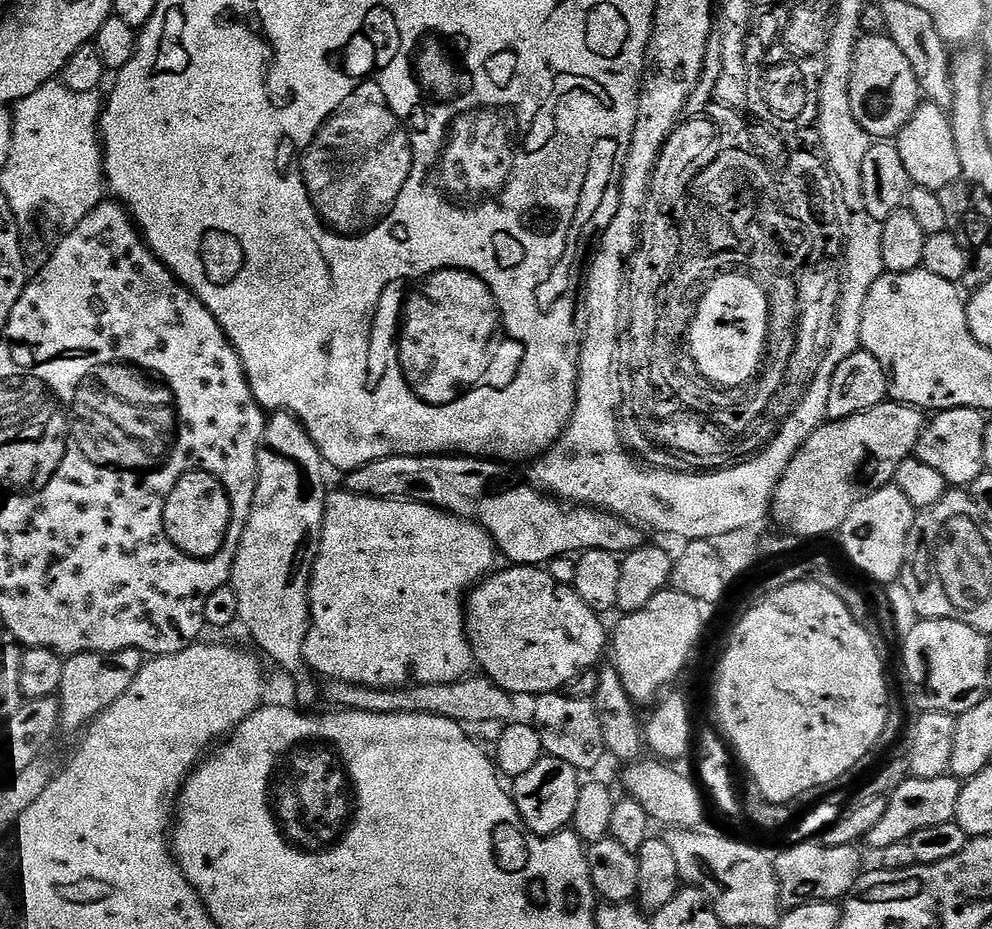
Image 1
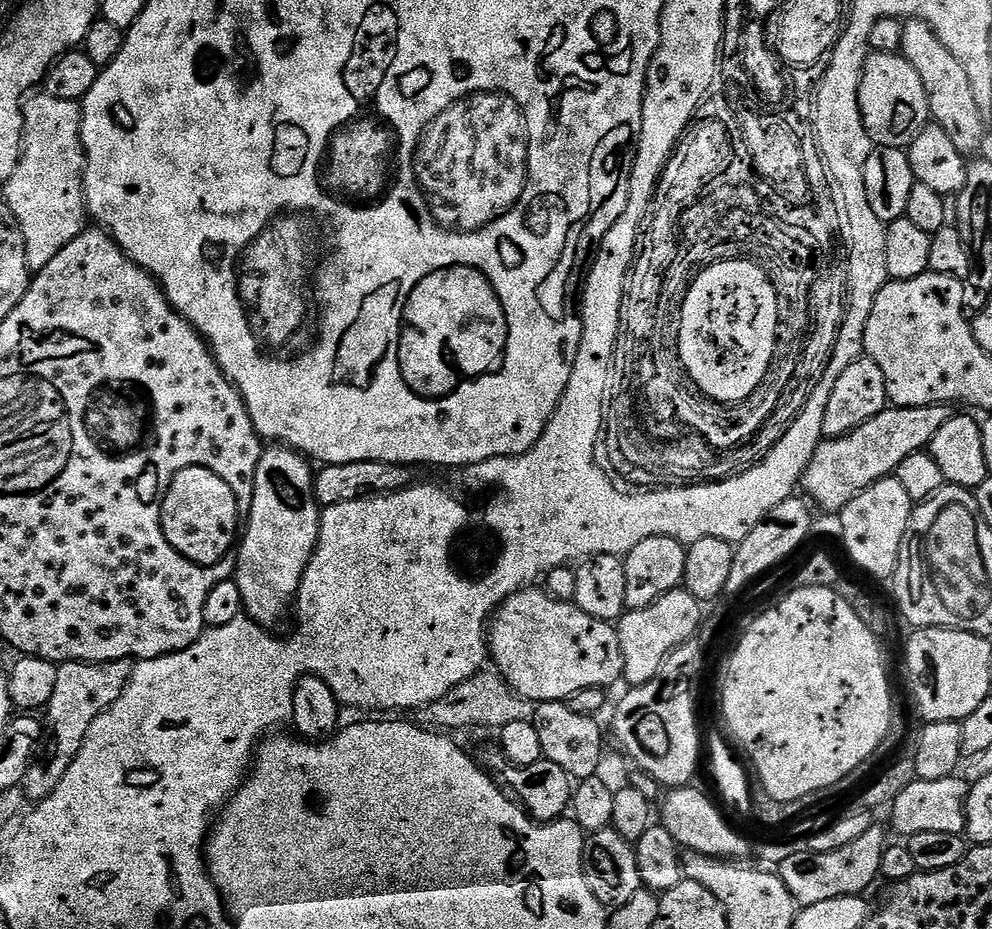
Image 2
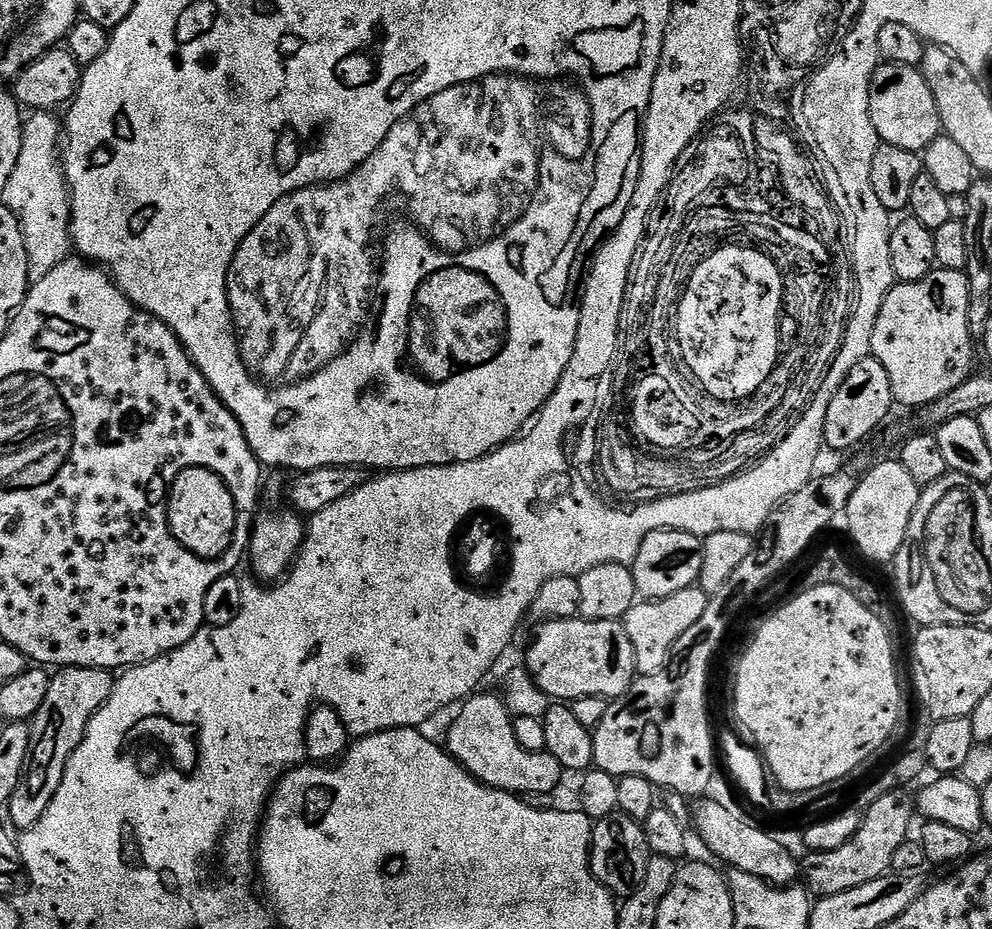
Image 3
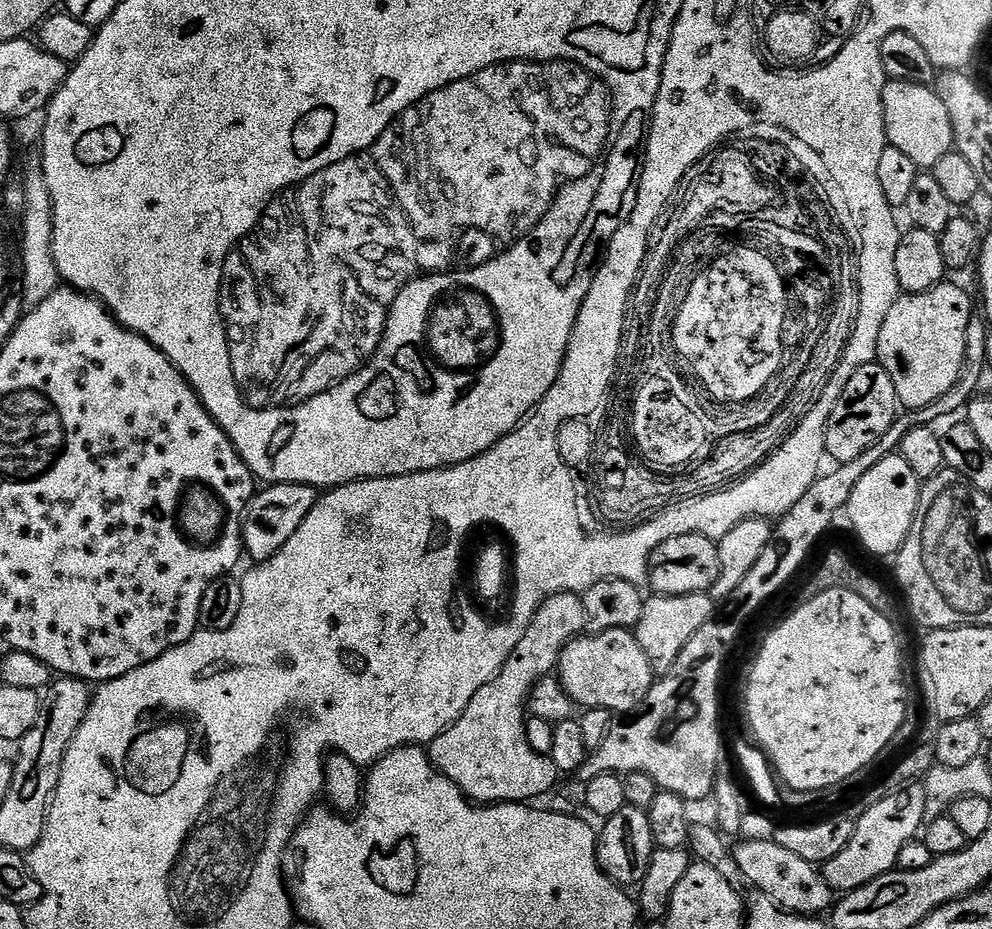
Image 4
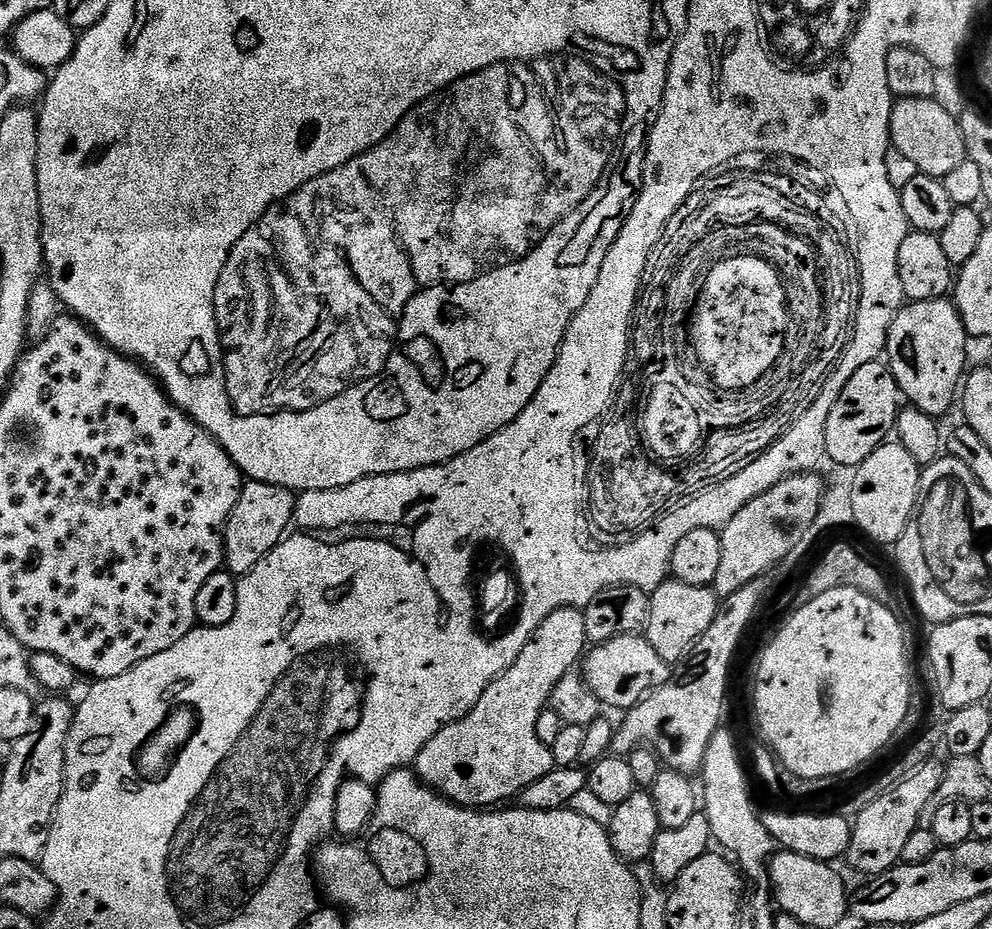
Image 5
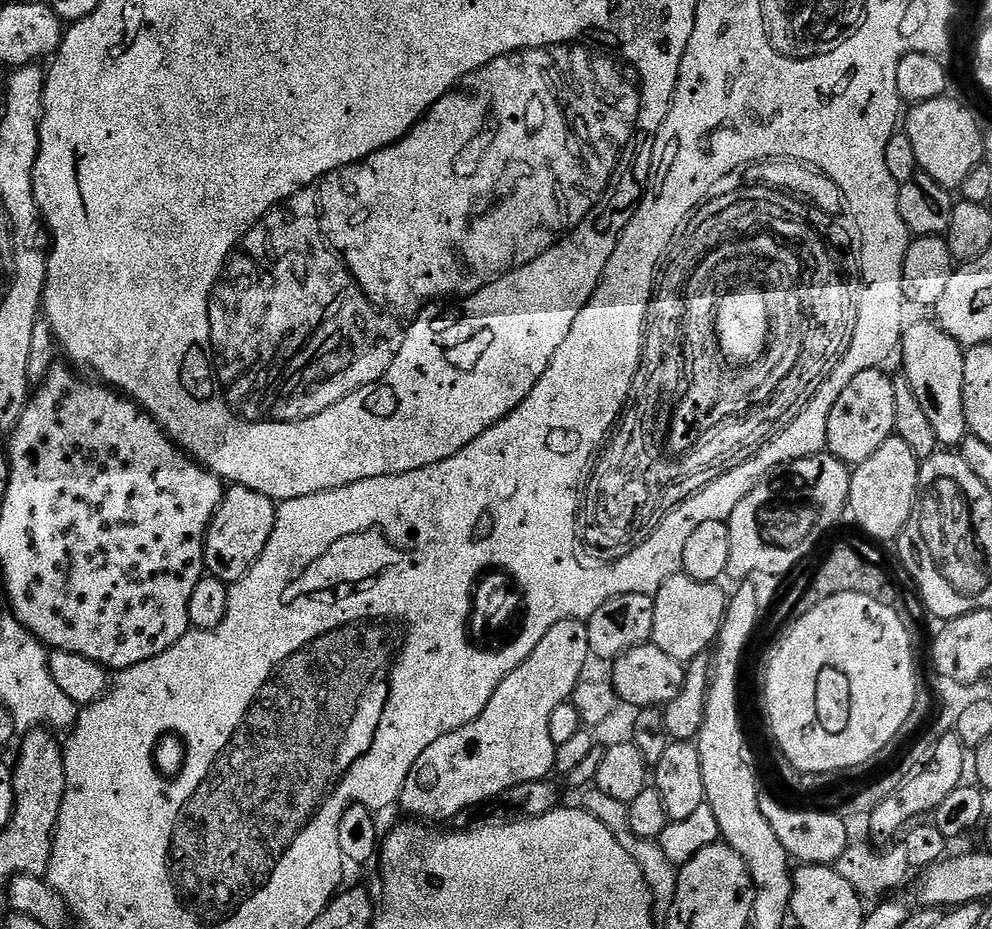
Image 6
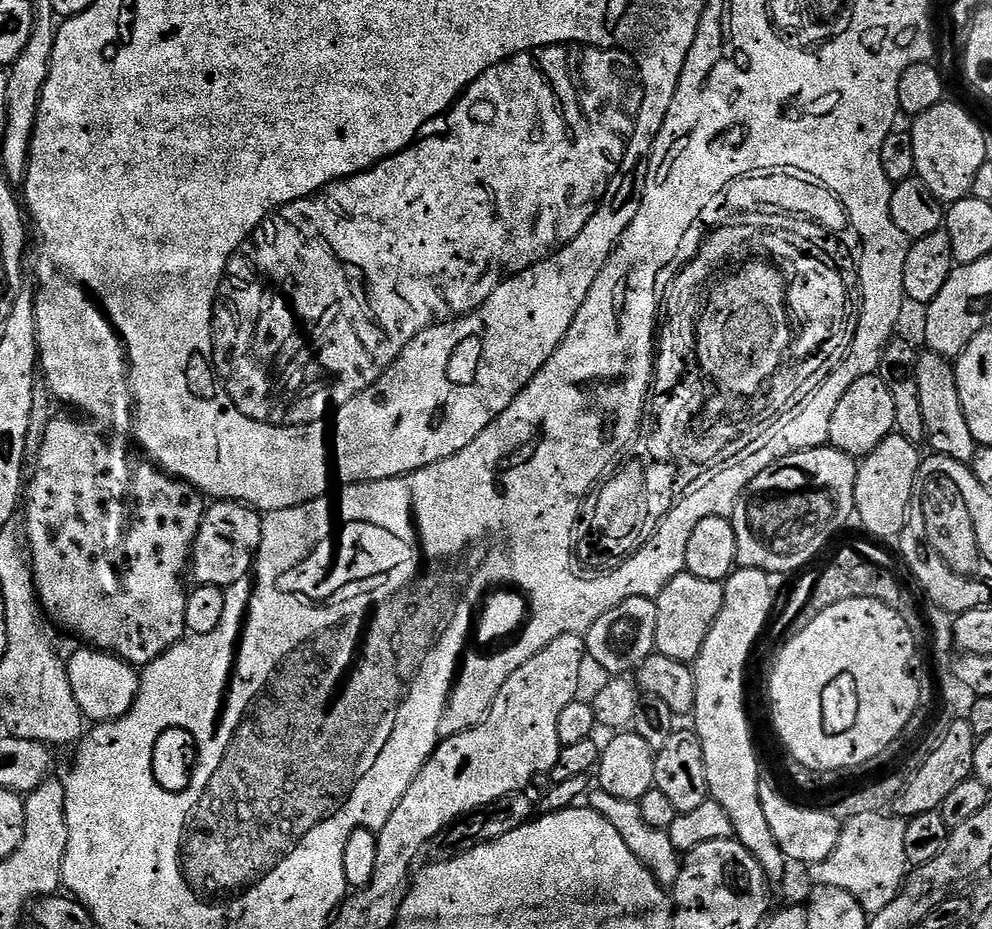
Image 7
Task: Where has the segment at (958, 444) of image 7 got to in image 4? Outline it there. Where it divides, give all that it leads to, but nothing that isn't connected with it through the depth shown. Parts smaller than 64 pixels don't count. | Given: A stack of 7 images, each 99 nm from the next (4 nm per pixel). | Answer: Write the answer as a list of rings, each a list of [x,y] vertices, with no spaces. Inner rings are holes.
[[[945,282],[934,286],[928,292],[914,292],[901,295],[898,302],[890,309],[886,322],[882,322],[882,334],[878,334],[878,363],[885,368],[894,382],[896,399],[905,409],[915,410],[930,406],[954,382],[958,382],[958,374],[962,370],[962,362],[966,354],[966,330],[970,326],[974,309],[972,300],[964,288]]]

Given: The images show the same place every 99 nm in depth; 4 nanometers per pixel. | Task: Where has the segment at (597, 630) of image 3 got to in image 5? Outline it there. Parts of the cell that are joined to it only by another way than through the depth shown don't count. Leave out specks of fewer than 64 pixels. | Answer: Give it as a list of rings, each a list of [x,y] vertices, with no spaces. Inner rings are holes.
[[[644,634],[610,638],[610,642],[595,645],[582,664],[583,678],[601,705],[621,710],[636,707],[649,692],[669,683],[668,672],[670,665],[655,652]]]

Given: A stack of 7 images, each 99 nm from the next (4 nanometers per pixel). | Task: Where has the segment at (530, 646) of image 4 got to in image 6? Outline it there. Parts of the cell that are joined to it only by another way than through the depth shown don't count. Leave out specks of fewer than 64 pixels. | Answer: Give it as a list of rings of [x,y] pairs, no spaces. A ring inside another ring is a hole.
[[[567,620],[566,622],[558,622],[558,626],[554,626],[546,633],[546,638],[542,638],[542,642],[538,642],[538,646],[534,646],[534,654],[530,654],[530,658],[526,658],[526,662],[522,662],[522,666],[518,666],[518,670],[514,670],[509,674],[498,686],[498,690],[494,690],[494,698],[490,698],[486,710],[482,710],[480,717],[474,722],[470,722],[466,726],[462,726],[458,730],[446,734],[442,738],[438,738],[438,742],[434,742],[434,746],[426,746],[422,758],[418,758],[418,762],[414,762],[414,770],[410,770],[410,774],[406,778],[406,786],[400,792],[398,808],[401,808],[404,812],[409,812],[412,815],[409,817],[419,818],[424,822],[436,822],[432,820],[451,821],[462,810],[473,808],[475,804],[486,804],[495,801],[506,790],[510,790],[514,786],[522,786],[522,782],[534,782],[535,780],[545,779],[549,775],[548,771],[551,773],[556,767],[557,744],[550,738],[550,716],[554,714],[556,707],[571,701],[572,692],[585,675],[584,667],[587,666],[588,660],[590,661],[589,646],[588,625],[585,621]]]

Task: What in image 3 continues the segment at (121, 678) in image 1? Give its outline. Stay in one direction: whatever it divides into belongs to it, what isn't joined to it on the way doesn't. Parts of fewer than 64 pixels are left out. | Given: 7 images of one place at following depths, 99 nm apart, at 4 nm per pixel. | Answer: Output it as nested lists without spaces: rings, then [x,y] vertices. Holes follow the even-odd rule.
[[[61,668],[52,676],[50,690],[46,690],[46,702],[42,702],[38,714],[30,721],[30,746],[18,790],[14,790],[6,805],[13,829],[32,828],[42,814],[46,814],[46,806],[50,806],[62,782],[70,754],[74,754],[77,746],[84,741],[86,726],[110,698],[113,683],[113,673],[106,668]]]

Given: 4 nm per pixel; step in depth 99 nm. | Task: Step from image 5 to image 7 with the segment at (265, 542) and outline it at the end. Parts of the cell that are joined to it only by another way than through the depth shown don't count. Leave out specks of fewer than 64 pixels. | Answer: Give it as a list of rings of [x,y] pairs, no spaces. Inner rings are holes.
[[[217,500],[207,505],[202,526],[198,530],[198,538],[192,547],[192,558],[190,561],[190,576],[196,579],[197,585],[209,584],[215,588],[227,590],[231,584],[238,582],[243,576],[252,571],[252,564],[256,561],[256,555],[262,542],[262,526],[264,521],[261,513],[247,504],[237,504],[235,500]]]

